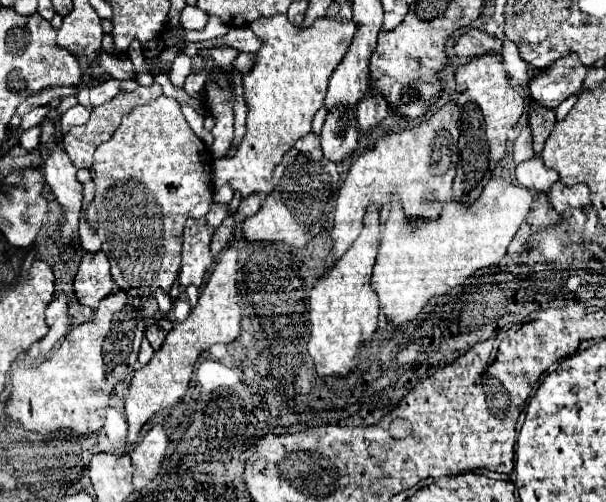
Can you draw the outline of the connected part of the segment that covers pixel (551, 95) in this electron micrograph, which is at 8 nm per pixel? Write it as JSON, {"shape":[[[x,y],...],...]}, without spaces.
{"shape":[[[567,55],[565,59],[555,61],[547,73],[531,83],[531,97],[545,107],[557,109],[567,97],[581,89],[585,75],[587,67],[579,63],[579,55]]]}

